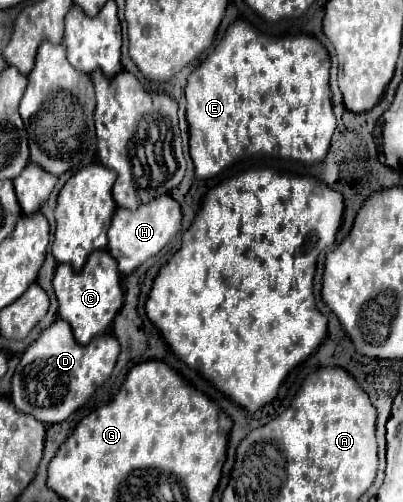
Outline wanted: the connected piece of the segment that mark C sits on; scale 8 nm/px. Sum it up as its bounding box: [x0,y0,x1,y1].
[53,250,123,344]

